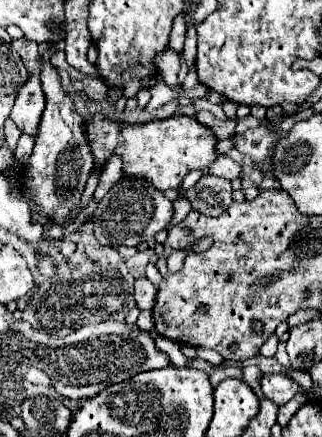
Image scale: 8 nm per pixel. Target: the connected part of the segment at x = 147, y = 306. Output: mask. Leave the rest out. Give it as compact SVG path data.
M137 278L135 280L135 300L141 310L151 310L155 306L157 288L149 282L149 278Z

